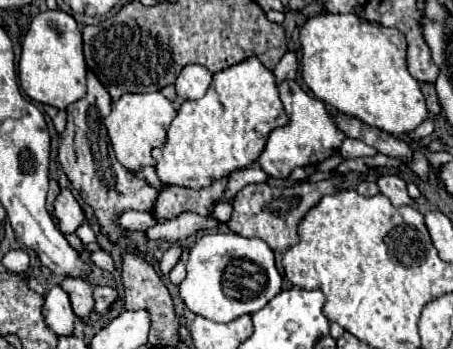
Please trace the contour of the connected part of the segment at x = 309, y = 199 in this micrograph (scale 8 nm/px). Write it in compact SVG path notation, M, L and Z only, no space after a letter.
M321 180L321 182L301 182L295 186L271 186L271 184L249 184L245 186L235 202L233 202L233 216L227 226L241 236L247 238L261 238L269 244L269 248L281 254L299 242L297 238L297 224L313 208L323 196L333 194L341 188L341 180Z

